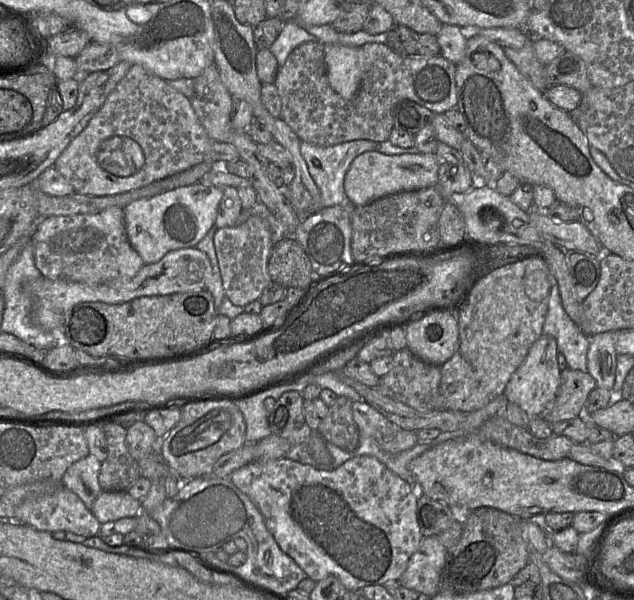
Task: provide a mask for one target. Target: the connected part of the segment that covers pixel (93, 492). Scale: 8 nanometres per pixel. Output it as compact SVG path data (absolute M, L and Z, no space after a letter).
M89 454L73 463L61 479L62 486L75 493L88 508L103 491L99 484L101 465L102 462Z

